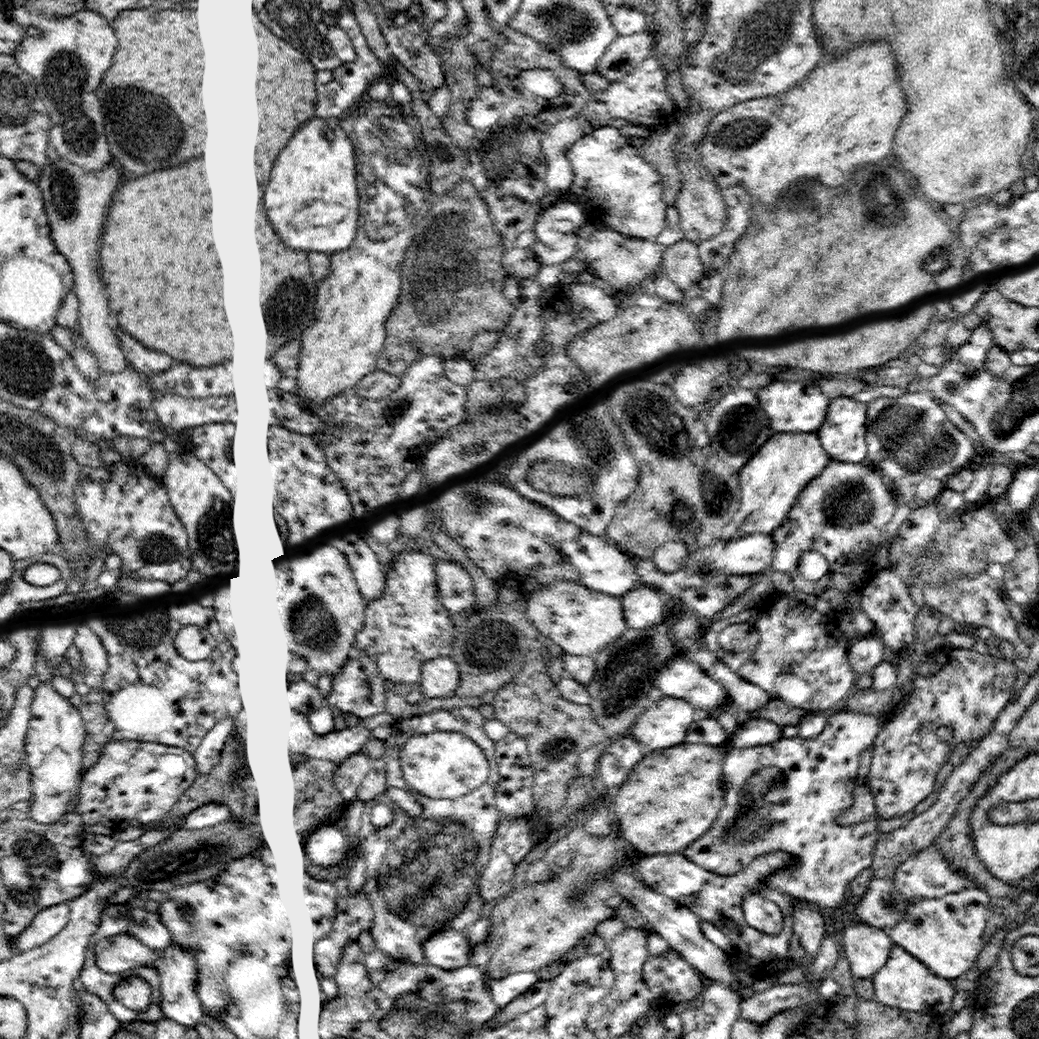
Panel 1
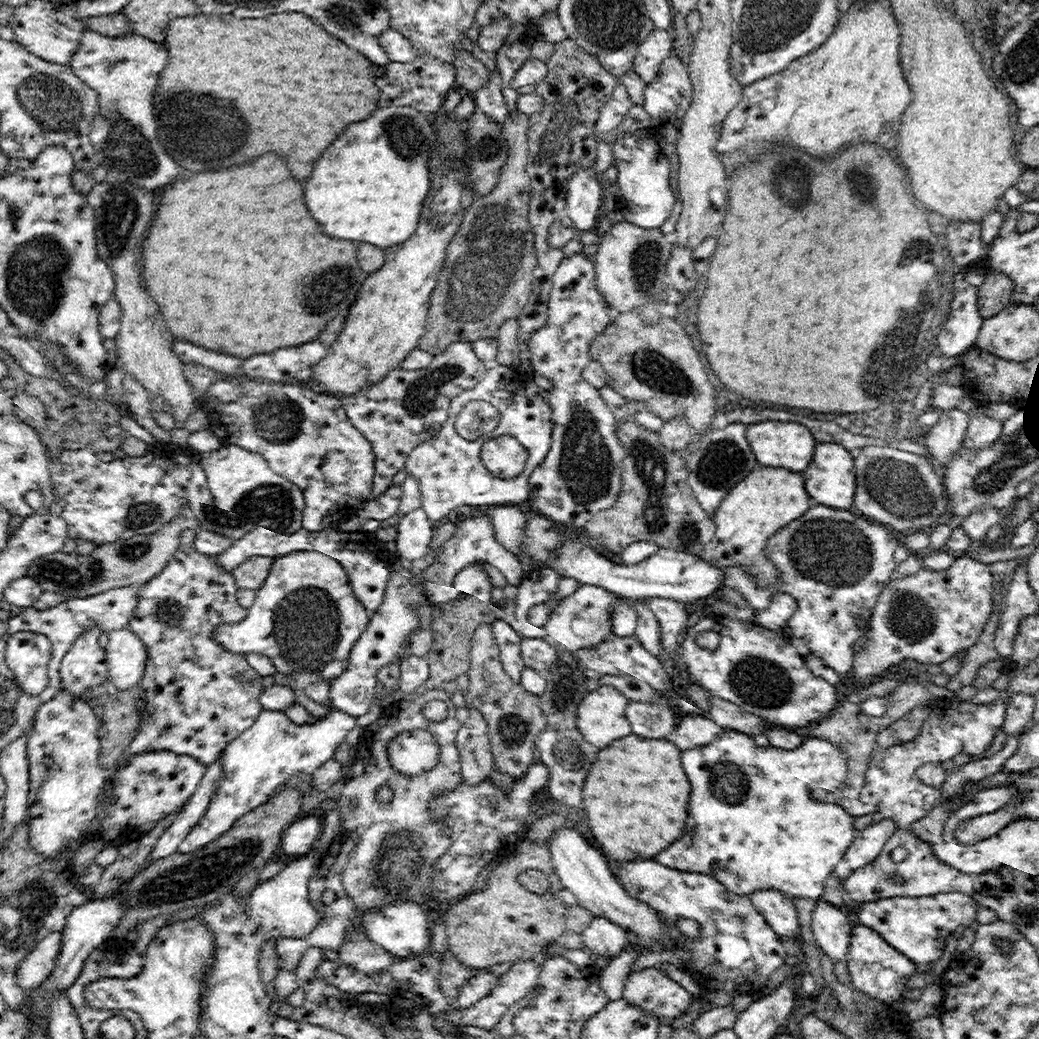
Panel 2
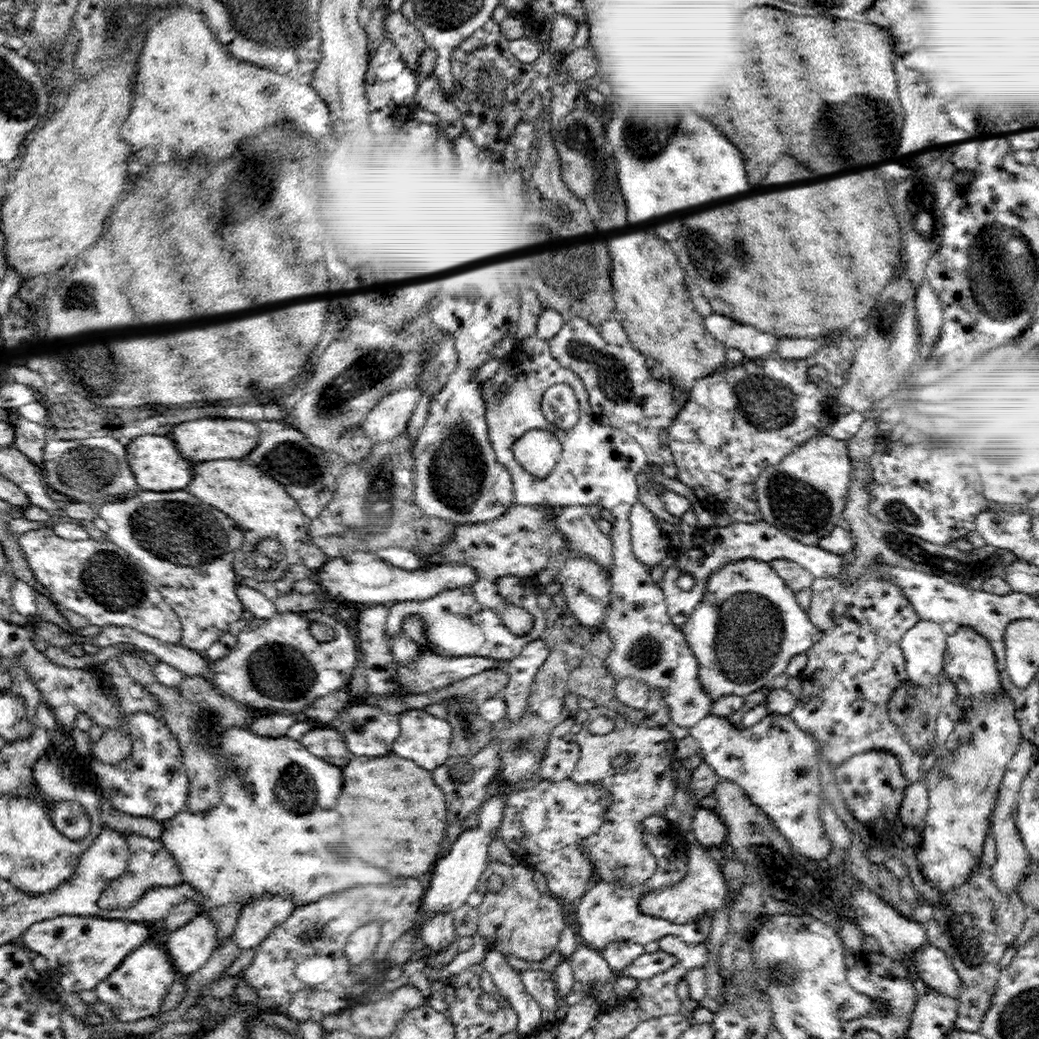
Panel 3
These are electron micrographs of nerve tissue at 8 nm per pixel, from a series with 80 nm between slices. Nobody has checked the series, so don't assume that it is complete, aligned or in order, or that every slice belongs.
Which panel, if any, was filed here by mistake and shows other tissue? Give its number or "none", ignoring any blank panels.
none

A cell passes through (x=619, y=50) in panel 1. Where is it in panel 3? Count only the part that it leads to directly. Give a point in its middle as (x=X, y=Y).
(x=412, y=43)

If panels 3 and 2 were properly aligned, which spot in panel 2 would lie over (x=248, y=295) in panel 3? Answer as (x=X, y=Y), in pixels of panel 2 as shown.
(x=775, y=266)

